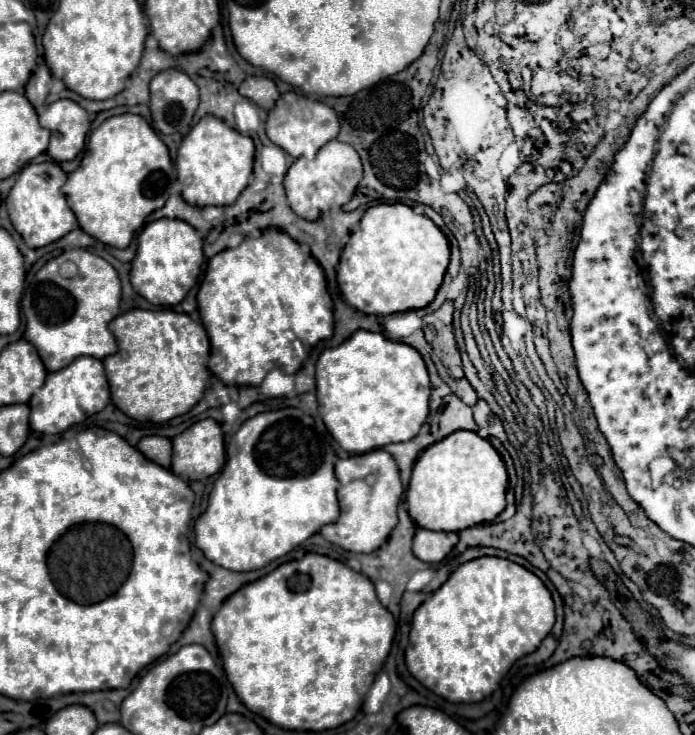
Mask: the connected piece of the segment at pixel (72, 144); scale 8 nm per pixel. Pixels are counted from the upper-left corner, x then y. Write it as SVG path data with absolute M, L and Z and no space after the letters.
M70 99L46 105L40 111L40 125L52 133L48 155L56 163L74 159L84 149L86 135L90 131L88 113Z

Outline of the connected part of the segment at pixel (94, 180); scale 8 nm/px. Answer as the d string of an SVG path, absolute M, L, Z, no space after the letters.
M118 115L106 119L90 133L84 157L74 173L68 175L64 195L74 211L80 229L104 245L126 249L142 229L146 217L164 207L168 187L176 171L168 147L140 115Z

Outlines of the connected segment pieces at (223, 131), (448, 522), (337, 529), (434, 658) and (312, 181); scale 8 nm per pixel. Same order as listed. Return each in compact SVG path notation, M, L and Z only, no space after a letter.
M214 115L202 117L190 133L182 139L176 155L178 181L182 185L182 197L188 205L234 205L238 195L248 185L254 165L254 141L236 129L228 127L222 119Z
M454 431L452 435L448 435L448 439L442 439L440 443L434 443L432 447L428 447L428 451L424 451L424 455L420 455L420 459L416 461L408 491L406 491L408 515L422 529L462 531L480 523L488 523L504 511L506 485L508 485L506 467L500 455L496 453L496 449L486 439L478 437L478 433L474 431Z
M382 449L340 459L336 463L336 479L340 483L338 487L340 519L332 525L324 525L320 529L320 535L346 551L374 553L388 539L388 535L398 523L396 509L404 489L396 461Z
M480 557L480 559L474 559L474 561L468 561L464 565L460 565L450 577L448 581L438 589L434 591L414 613L414 619L412 619L412 629L410 629L410 643L406 647L406 667L408 671L424 685L428 687L432 693L448 699L450 703L480 703L484 701L486 697L490 697L496 689L498 689L498 683L502 681L502 677L508 673L508 669L524 655L530 655L538 649L538 645L542 643L542 639L546 635L550 635L554 627L554 601L552 601L552 595L550 591L544 587L544 583L534 575L530 573L528 569L524 569L522 565L518 563L512 563L508 559L500 559L500 557Z
M332 139L316 153L312 161L306 161L304 157L300 157L298 161L290 165L284 177L284 189L286 189L286 199L292 211L302 219L316 221L320 219L322 207L326 203L330 207L346 205L352 199L360 179L362 179L362 163L360 163L360 155L356 153L356 149Z

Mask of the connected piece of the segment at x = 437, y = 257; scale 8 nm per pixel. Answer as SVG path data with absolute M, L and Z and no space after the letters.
M402 203L370 207L346 243L338 265L344 301L366 315L392 315L430 305L450 261L448 239L426 217Z

